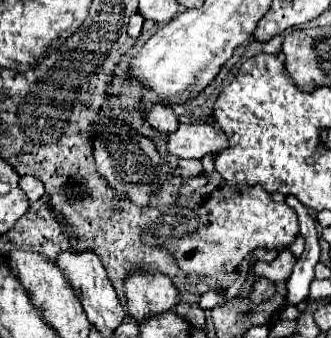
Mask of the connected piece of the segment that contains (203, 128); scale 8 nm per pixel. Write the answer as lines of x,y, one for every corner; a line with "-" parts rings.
193,122
181,124
167,136
167,152
179,158
203,158
213,152
219,154
227,146
227,136
219,126

